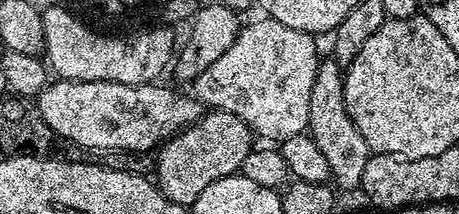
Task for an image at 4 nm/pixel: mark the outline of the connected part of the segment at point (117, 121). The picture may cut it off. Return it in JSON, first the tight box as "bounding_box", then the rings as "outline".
{"bounding_box":[37,79,205,152],"outline":[[[56,79],[37,97],[41,118],[52,133],[63,140],[72,140],[83,148],[120,148],[130,152],[151,152],[164,140],[195,123],[205,108],[194,95],[174,92],[163,82],[149,84],[118,84],[109,82],[81,82]]]}

